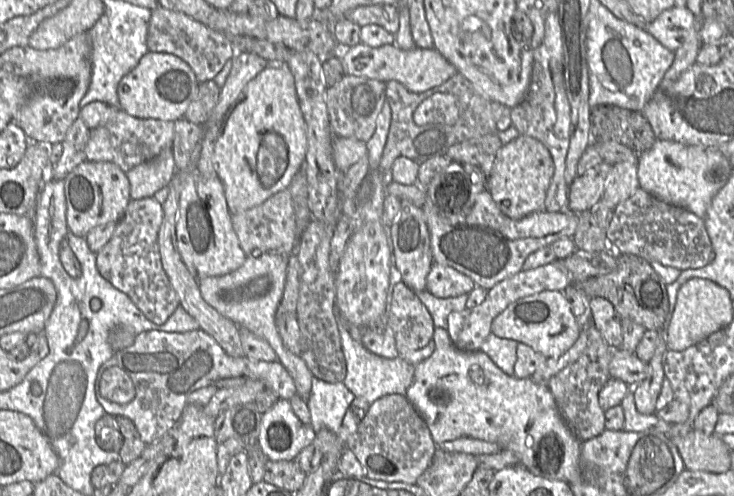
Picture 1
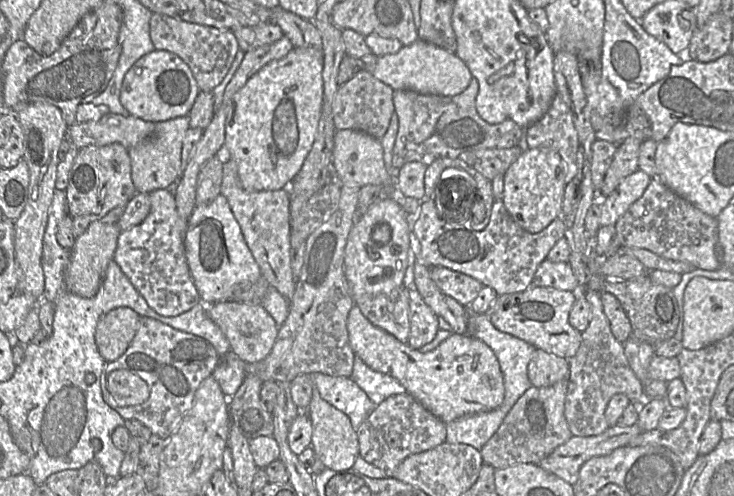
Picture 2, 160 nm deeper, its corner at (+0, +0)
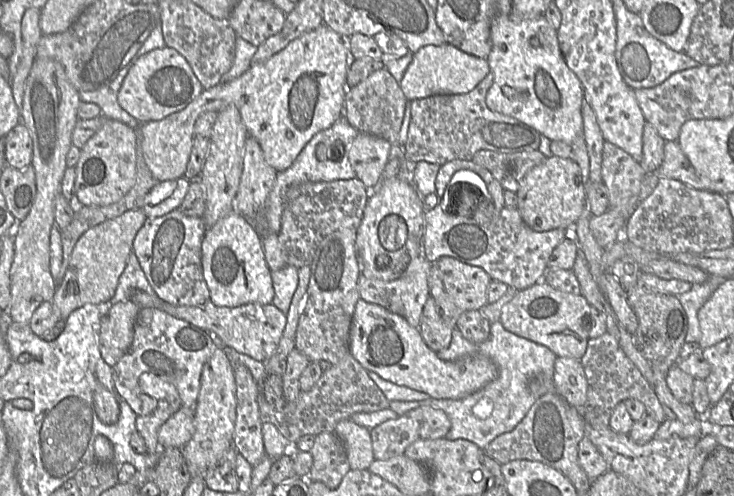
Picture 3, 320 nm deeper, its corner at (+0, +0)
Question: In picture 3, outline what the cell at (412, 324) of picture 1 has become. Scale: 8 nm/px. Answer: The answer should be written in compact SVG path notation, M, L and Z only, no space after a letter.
M429 297L423 307L419 326L425 344L434 352L447 349L452 339L453 328L454 326L443 318L434 299Z

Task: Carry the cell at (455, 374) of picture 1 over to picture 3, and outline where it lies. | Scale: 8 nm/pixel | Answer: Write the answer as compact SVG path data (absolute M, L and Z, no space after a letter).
M361 298L357 301L354 315L351 322L351 329L350 329L350 353L356 359L367 371L372 371L381 376L383 379L390 381L392 383L395 383L397 385L406 386L408 388L418 390L420 392L424 392L427 395L429 395L430 398L435 399L460 399L463 398L479 389L484 387L486 384L493 381L498 376L498 368L496 364L486 357L472 357L472 356L466 356L463 358L460 358L455 361L444 361L440 359L437 354L431 350L424 342L419 328L412 327L403 317L394 314L384 307L368 303Z

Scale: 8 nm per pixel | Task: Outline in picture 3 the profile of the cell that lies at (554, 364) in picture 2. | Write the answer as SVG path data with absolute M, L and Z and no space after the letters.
M557 357L554 364L553 382L556 394L576 409L587 402L588 383L579 360Z

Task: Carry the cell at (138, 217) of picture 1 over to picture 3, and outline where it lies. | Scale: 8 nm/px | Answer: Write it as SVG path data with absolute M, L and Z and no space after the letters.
M175 209L161 217L147 218L132 245L154 293L174 306L200 306L210 301L202 268L202 240L206 231L202 217L184 215Z

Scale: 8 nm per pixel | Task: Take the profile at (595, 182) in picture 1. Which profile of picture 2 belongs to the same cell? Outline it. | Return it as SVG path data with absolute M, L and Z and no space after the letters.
M628 137L617 145L612 162L606 171L603 185L598 195L606 197L611 194L620 182L639 169L638 156L642 140Z

